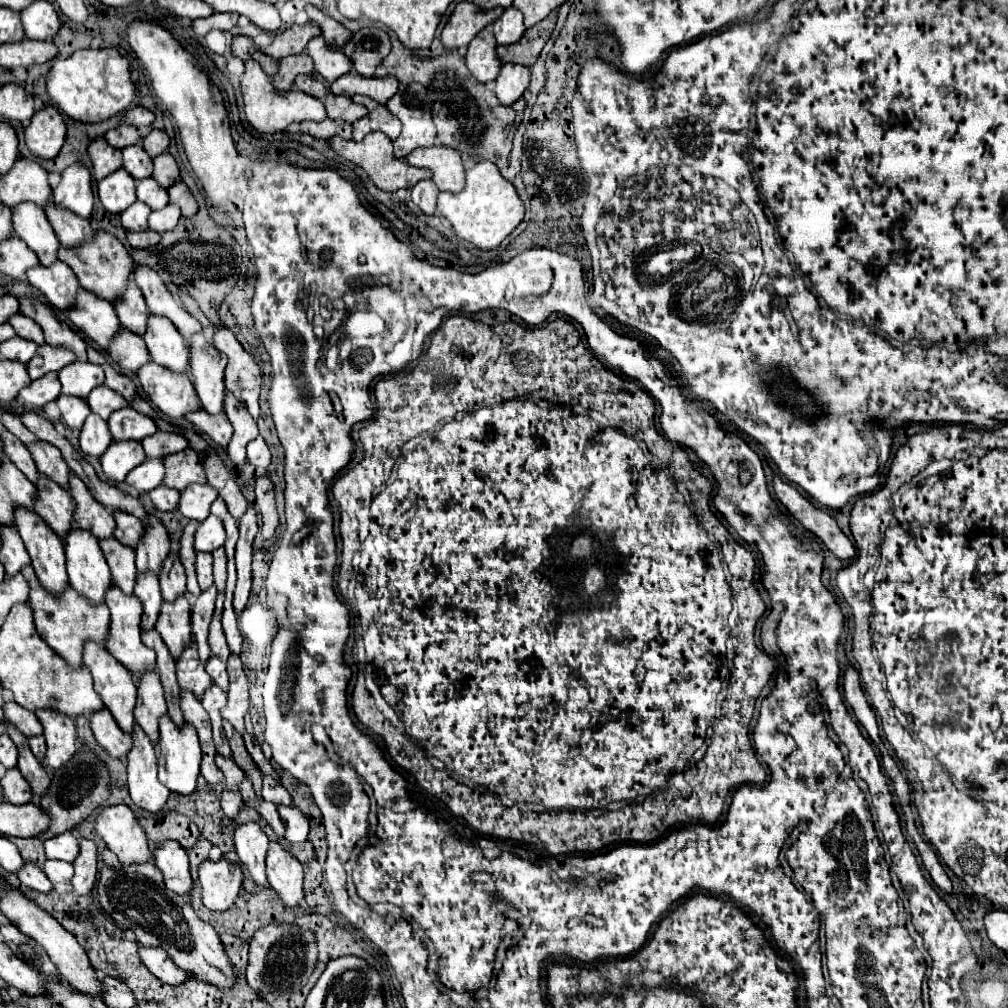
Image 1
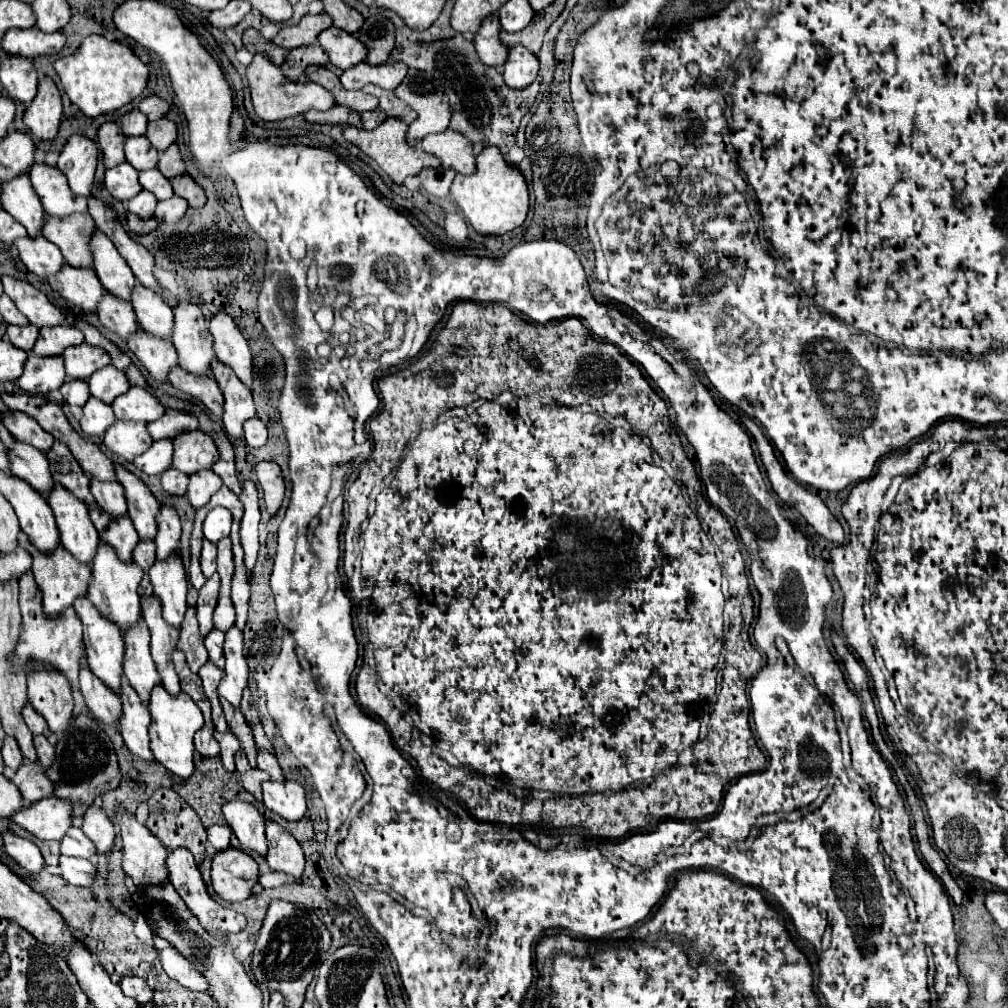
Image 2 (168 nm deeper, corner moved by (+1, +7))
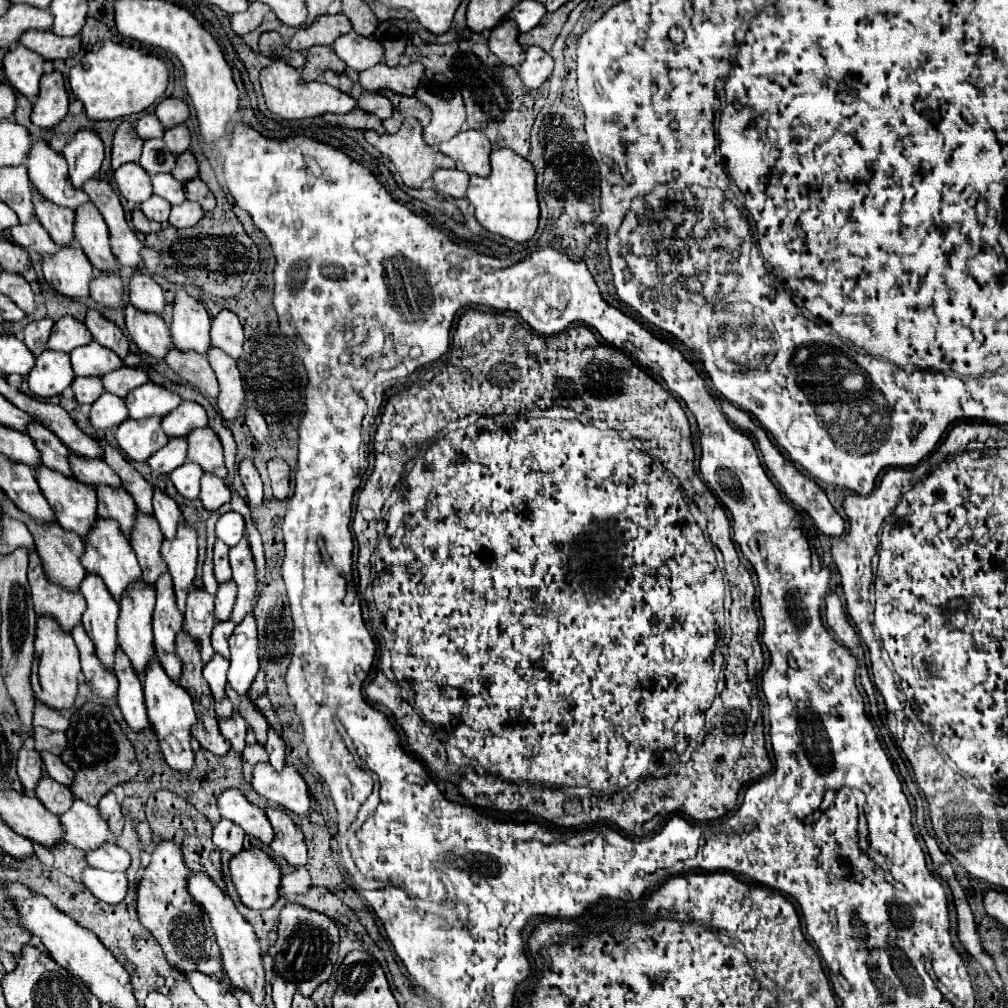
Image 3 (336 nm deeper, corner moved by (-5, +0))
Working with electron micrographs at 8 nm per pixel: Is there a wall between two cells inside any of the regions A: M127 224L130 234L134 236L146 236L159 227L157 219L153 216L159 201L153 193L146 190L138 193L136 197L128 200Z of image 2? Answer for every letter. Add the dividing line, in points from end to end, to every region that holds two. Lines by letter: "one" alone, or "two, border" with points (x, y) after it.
A: two, border (127, 212), (133, 212), (141, 218), (153, 216)

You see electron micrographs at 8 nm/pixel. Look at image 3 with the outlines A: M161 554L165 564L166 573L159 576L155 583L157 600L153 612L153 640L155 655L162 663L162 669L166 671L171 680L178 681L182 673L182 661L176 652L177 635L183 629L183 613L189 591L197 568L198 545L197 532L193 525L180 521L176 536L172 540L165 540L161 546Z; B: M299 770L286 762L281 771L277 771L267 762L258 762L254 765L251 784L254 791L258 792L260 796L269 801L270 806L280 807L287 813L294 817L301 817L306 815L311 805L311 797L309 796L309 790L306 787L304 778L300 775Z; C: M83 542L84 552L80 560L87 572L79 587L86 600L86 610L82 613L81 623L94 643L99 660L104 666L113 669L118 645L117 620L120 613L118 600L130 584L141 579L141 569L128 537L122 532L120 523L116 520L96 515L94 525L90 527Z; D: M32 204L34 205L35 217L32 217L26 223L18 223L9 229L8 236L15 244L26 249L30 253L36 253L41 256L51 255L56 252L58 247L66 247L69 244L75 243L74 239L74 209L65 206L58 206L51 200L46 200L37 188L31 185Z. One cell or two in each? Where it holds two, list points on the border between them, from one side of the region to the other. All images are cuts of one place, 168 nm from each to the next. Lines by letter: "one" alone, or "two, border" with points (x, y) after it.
A: two, border (167, 571), (172, 581), (177, 608), (182, 613)
B: one
C: two, border (87, 571), (93, 571), (117, 600)
D: two, border (35, 216), (49, 237), (59, 246)

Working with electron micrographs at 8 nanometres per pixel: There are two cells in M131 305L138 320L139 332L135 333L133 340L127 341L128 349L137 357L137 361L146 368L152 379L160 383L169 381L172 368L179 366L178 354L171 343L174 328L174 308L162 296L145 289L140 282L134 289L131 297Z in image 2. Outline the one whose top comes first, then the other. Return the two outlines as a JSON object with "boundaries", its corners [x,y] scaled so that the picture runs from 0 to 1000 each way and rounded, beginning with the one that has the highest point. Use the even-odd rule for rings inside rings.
{"boundaries":[[[[136,280],[129,301],[133,306],[138,325],[142,326],[142,329],[160,337],[171,336],[173,306],[170,306],[161,294],[156,294]]],[[[138,325],[134,335],[126,338],[126,341],[136,358],[149,370],[149,374],[159,380],[168,378],[171,365],[178,363],[177,351],[170,337],[148,333],[148,330]]]]}

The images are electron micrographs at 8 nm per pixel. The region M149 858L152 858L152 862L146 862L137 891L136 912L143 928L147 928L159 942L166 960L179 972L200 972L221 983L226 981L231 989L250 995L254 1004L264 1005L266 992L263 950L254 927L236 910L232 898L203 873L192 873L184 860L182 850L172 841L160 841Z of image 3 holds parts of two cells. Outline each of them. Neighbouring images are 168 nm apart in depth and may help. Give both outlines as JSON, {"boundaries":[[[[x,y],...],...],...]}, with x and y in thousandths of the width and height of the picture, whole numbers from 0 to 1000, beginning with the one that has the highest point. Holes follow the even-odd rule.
{"boundaries":[[[[159,834],[148,851],[151,851],[151,855],[149,857],[145,855],[144,861],[142,861],[142,869],[135,890],[135,905],[138,915],[158,935],[163,943],[163,949],[175,962],[182,965],[198,964],[219,975],[224,973],[219,942],[216,939],[209,913],[206,906],[192,895],[189,886],[187,885],[187,871],[189,871],[191,866],[183,853],[181,843],[171,834]]],[[[191,866],[189,871],[187,871],[186,877],[190,892],[206,906],[209,913],[215,937],[219,942],[224,974],[226,974],[229,981],[235,981],[248,987],[252,996],[262,997],[264,984],[262,984],[263,962],[260,958],[261,942],[252,920],[242,911],[241,907],[234,903],[230,891],[223,884],[218,883],[201,866]]]]}

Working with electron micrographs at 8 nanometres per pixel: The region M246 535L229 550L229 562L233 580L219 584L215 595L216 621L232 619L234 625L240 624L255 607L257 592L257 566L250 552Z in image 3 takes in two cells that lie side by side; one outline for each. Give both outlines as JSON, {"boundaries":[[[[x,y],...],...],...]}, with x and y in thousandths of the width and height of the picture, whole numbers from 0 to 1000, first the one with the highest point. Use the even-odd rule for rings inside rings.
{"boundaries":[[[[244,531],[238,535],[234,542],[227,546],[227,558],[231,576],[235,580],[235,592],[229,614],[232,620],[238,619],[247,607],[253,602],[253,589],[255,587],[255,562],[248,548],[248,540]]],[[[231,575],[217,579],[213,590],[213,612],[214,616],[229,614],[230,606],[234,598],[235,580]]]]}

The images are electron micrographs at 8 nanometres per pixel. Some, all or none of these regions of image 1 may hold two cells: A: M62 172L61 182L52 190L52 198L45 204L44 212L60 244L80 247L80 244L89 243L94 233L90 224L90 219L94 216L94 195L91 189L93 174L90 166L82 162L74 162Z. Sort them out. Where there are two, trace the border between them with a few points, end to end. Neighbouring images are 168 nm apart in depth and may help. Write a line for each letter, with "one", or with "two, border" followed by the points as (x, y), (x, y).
A: two, border (50, 199), (56, 206), (89, 219)

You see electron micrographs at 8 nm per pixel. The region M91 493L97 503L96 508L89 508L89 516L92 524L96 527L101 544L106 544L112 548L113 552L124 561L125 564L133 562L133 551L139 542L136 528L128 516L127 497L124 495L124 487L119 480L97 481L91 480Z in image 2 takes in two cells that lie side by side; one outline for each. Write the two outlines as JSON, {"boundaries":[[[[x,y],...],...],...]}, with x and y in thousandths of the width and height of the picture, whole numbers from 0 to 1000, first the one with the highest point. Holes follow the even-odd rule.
{"boundaries":[[[[90,476],[90,489],[98,505],[104,507],[106,512],[117,515],[127,512],[126,493],[123,483],[118,476],[96,477]]],[[[97,502],[88,504],[88,512],[98,529],[100,540],[105,540],[108,544],[111,544],[119,557],[130,560],[138,532],[136,532],[135,524],[129,513],[123,512],[112,515],[112,513],[106,512],[106,509],[98,505]]]]}

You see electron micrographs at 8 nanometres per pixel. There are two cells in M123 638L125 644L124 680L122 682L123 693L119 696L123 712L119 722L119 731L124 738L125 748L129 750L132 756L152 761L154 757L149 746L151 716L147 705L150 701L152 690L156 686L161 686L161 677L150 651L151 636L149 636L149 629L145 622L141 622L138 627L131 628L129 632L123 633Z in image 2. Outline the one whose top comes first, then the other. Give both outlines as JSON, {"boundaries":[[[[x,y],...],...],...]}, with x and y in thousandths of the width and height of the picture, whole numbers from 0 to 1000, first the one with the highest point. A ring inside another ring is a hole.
{"boundaries":[[[[144,617],[122,628],[123,633],[123,673],[139,691],[140,698],[147,699],[150,688],[160,681],[160,672],[149,646],[150,631]]],[[[123,673],[121,683],[122,688],[118,691],[122,706],[118,716],[118,725],[123,732],[124,742],[131,750],[151,755],[153,751],[148,740],[150,710],[147,701],[140,698],[139,691],[136,691],[135,686],[129,681],[127,673]]]]}

